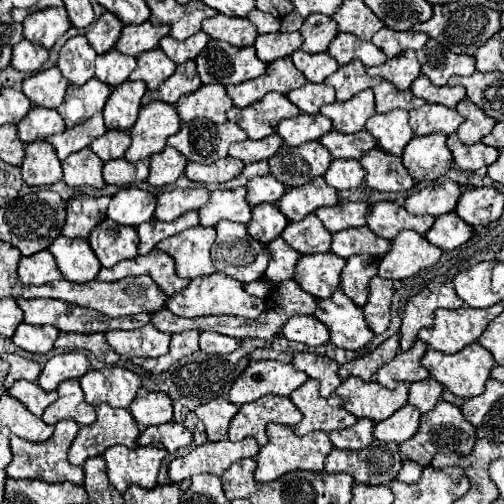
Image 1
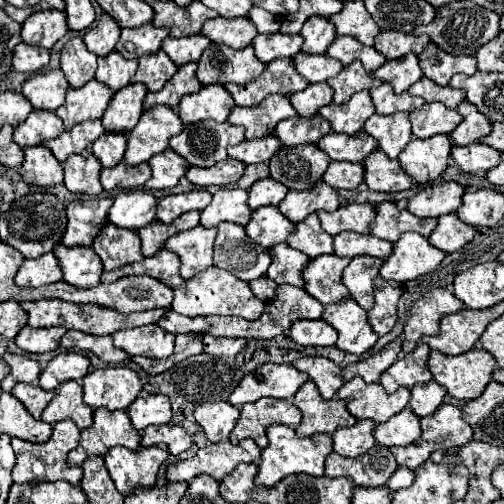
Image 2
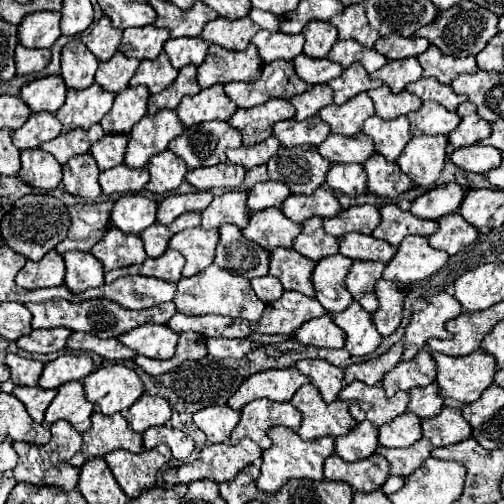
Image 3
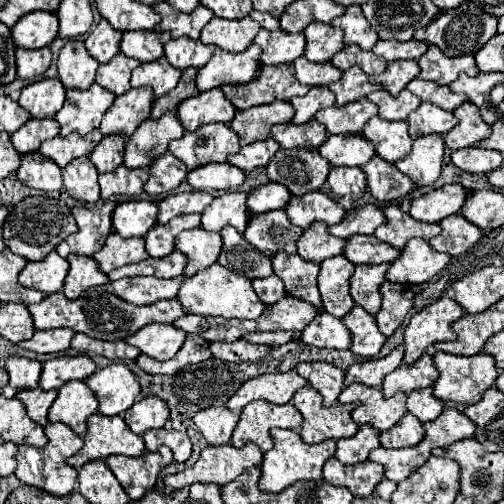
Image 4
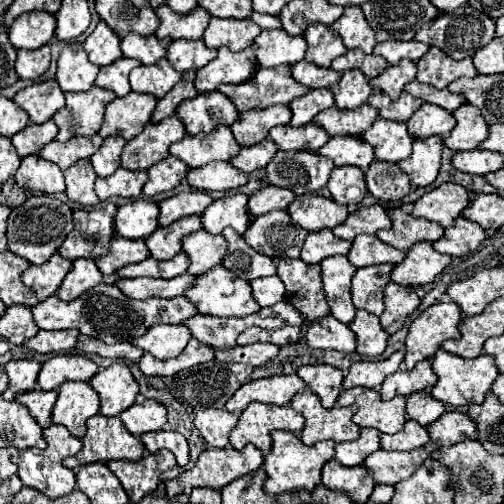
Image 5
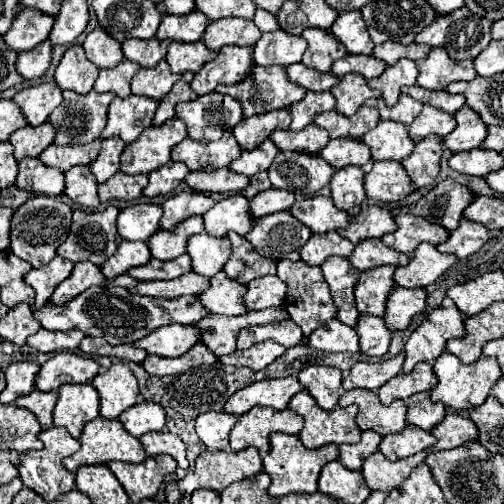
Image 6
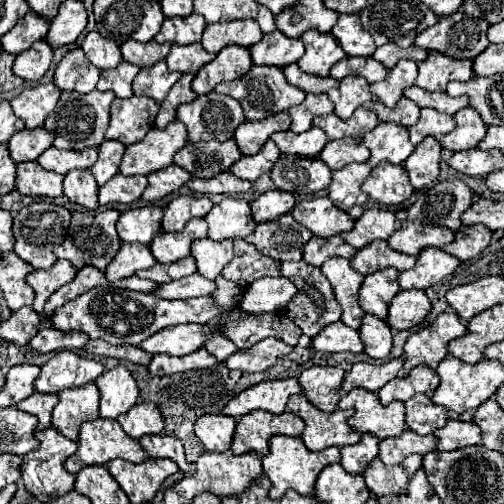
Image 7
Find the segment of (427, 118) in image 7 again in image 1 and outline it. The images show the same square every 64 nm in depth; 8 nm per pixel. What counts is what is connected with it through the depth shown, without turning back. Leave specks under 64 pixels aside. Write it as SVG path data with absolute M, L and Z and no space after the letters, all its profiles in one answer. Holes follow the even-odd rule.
M424 104L422 108L410 110L410 126L418 136L432 132L454 134L460 124L462 116L454 108L446 108L440 104Z

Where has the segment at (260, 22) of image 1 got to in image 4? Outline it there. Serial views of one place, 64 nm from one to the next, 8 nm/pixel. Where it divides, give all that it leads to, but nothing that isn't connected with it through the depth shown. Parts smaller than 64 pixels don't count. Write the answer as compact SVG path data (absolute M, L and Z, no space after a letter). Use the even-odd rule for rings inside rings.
M252 10L250 12L250 18L254 18L262 28L266 28L266 30L278 30L280 26L278 26L278 18L274 18L274 16L270 16L270 14L262 14L262 12L256 12L256 10Z

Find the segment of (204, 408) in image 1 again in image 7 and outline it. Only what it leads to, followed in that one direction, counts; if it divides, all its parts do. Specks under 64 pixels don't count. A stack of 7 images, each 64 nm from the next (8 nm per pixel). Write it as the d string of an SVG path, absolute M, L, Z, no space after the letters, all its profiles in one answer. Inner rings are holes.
M204 414L196 420L194 430L208 452L226 452L232 446L236 420L226 414Z

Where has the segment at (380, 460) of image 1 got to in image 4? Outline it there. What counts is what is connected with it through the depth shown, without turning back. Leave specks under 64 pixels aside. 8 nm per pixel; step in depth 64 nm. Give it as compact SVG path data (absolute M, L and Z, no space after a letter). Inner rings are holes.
M330 458L324 464L324 480L336 486L346 486L354 496L368 496L384 478L384 466L376 462L360 462L356 466L344 466L338 458Z

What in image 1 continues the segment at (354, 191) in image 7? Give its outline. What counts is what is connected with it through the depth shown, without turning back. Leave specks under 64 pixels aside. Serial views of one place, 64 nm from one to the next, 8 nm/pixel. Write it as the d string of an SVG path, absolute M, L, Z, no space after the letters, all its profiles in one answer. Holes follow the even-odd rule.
M332 160L328 172L324 174L326 182L336 190L350 190L360 186L366 172L358 160Z

